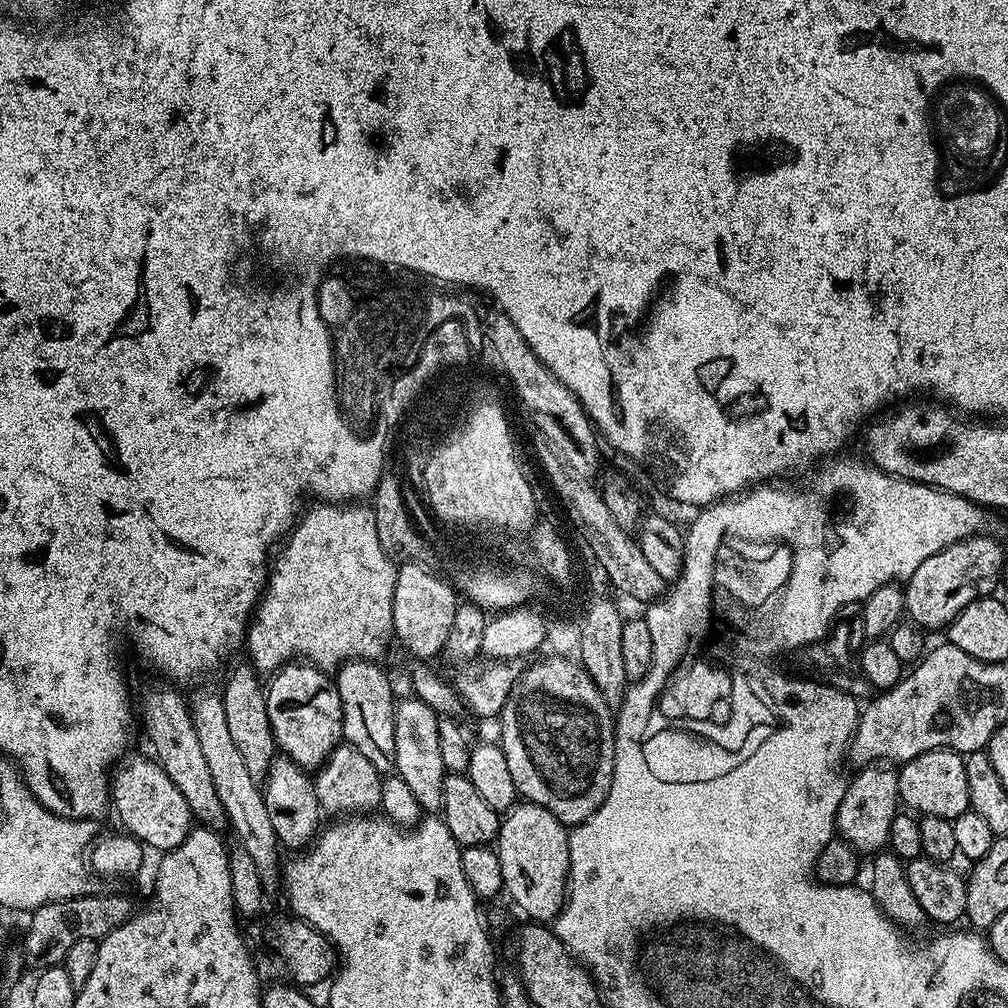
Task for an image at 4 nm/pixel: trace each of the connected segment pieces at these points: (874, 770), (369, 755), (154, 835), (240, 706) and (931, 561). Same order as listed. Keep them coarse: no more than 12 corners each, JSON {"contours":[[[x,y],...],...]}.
{"contours":[[[864,766],[848,781],[836,832],[857,854],[888,848],[898,772]],[[374,660],[334,673],[343,739],[395,769],[392,680]],[[128,754],[110,804],[148,848],[176,848],[194,827],[178,786]],[[243,662],[222,687],[226,727],[250,778],[278,754],[261,673]],[[966,537],[930,556],[906,582],[911,623],[947,629],[996,584],[1004,548]]]}

